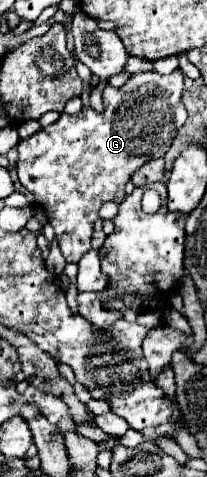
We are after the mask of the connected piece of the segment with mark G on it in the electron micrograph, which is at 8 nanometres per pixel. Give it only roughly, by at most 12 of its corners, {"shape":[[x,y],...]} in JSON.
{"shape":[[179,68],[105,86],[19,142],[19,182],[67,262],[99,208],[169,150]]}

